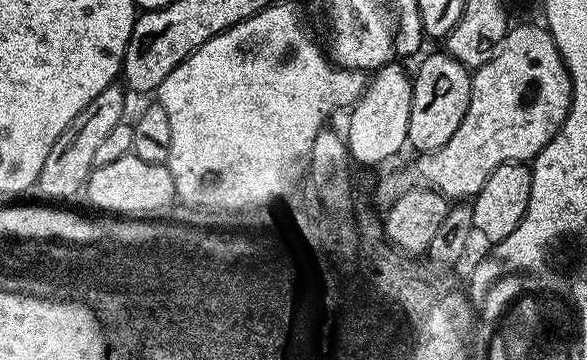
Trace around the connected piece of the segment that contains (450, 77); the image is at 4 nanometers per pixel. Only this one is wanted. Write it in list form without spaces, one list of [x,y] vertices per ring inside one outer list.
[[[439,52],[430,54],[418,66],[418,71],[413,71],[412,81],[412,112],[408,120],[407,143],[418,152],[433,152],[444,148],[456,128],[464,120],[464,112],[468,112],[468,100],[470,99],[471,71],[460,60],[456,60],[451,54]]]

